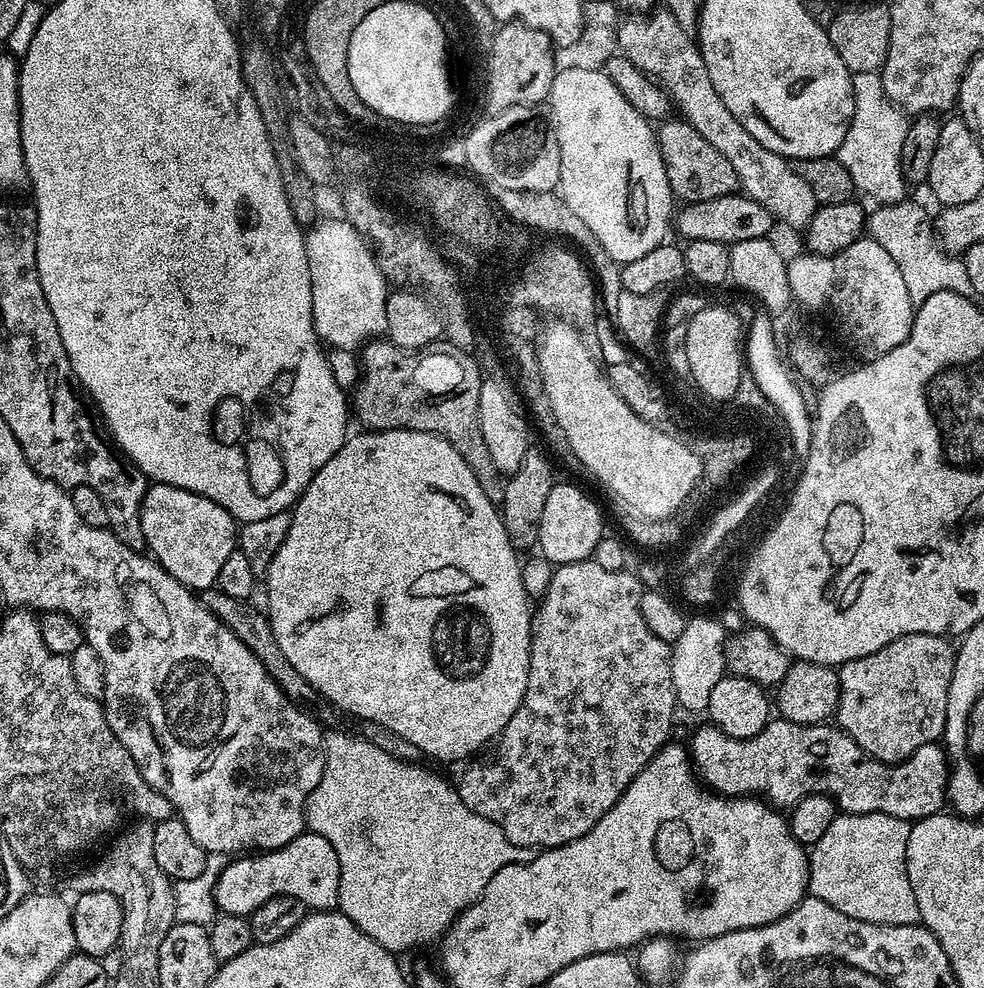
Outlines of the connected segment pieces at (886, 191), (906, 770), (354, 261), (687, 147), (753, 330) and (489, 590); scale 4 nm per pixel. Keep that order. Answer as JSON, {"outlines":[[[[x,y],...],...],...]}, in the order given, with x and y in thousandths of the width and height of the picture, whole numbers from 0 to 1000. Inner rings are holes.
{"outlines":[[[[867,73],[866,94],[868,95],[866,122],[860,132],[860,140],[856,140],[854,151],[848,157],[856,164],[856,168],[860,168],[873,197],[891,202],[889,205],[894,209],[916,205],[920,201],[919,189],[921,189],[917,176],[917,144],[921,141],[924,118],[902,98],[893,73]]],[[[785,727],[769,745],[757,749],[738,744],[723,731],[716,734],[716,737],[709,738],[703,745],[701,768],[708,786],[723,801],[733,806],[775,808],[790,819],[801,820],[812,810],[819,808],[821,803],[834,802],[837,806],[846,807],[850,811],[851,819],[863,826],[904,824],[909,828],[917,828],[924,832],[950,826],[958,819],[955,817],[960,817],[965,774],[962,760],[954,752],[933,755],[933,759],[929,759],[925,767],[916,769],[913,773],[897,773],[895,769],[888,769],[878,762],[872,751],[868,751],[868,747],[860,744],[854,736],[841,731],[808,733],[802,729]]],[[[325,221],[312,232],[309,248],[317,286],[317,325],[326,345],[337,352],[362,354],[379,342],[389,341],[394,335],[392,306],[396,287],[386,275],[374,244],[353,223]]],[[[694,119],[683,120],[676,120],[666,131],[666,136],[667,147],[671,150],[673,164],[677,168],[677,180],[683,189],[684,199],[688,203],[704,206],[717,200],[745,197],[750,190],[746,168],[742,168],[742,164],[738,160],[734,160],[734,156],[730,156],[730,152],[726,152],[726,148],[722,148],[722,144],[717,144],[717,140],[713,140],[713,136],[709,136],[709,132],[705,132],[705,128],[701,128],[698,121]]],[[[778,314],[768,316],[761,334],[760,331],[758,334],[756,344],[757,369],[760,378],[767,385],[769,393],[790,413],[796,423],[804,455],[807,455],[809,463],[816,464],[822,457],[823,443],[825,442],[823,411],[815,403],[812,388],[808,385],[794,351],[793,354],[791,352],[784,317]]],[[[370,435],[367,438],[367,441],[358,439],[351,444],[348,452],[339,460],[339,464],[335,464],[335,468],[331,468],[331,472],[327,472],[327,476],[323,476],[323,480],[319,480],[319,484],[313,489],[311,496],[304,504],[303,513],[296,517],[297,527],[295,528],[294,539],[291,540],[290,548],[278,561],[270,580],[270,586],[272,586],[270,622],[272,629],[276,631],[278,646],[283,650],[283,658],[291,666],[291,670],[295,670],[295,674],[299,674],[299,678],[303,678],[303,682],[307,682],[307,686],[313,689],[313,695],[318,701],[326,700],[329,703],[326,705],[332,712],[345,718],[347,722],[359,721],[362,727],[366,729],[378,728],[396,739],[400,739],[400,743],[419,749],[424,759],[432,766],[440,765],[443,769],[473,768],[472,770],[475,770],[480,767],[475,767],[475,765],[482,764],[495,749],[503,750],[507,746],[508,740],[514,735],[514,731],[518,731],[518,727],[522,727],[522,719],[526,719],[526,715],[535,702],[535,690],[539,686],[539,654],[541,653],[541,624],[543,619],[542,616],[537,616],[537,599],[533,596],[533,583],[528,580],[528,567],[524,564],[527,562],[514,540],[512,527],[505,511],[498,504],[494,504],[494,500],[490,500],[490,492],[486,492],[478,472],[474,472],[470,460],[465,460],[465,455],[461,455],[461,451],[457,451],[457,447],[432,437],[379,437]]]]}

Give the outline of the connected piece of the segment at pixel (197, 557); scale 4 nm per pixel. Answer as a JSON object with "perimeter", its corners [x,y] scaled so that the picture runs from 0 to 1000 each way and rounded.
{"perimeter":[[[155,489],[151,493],[142,513],[142,531],[149,558],[159,570],[196,597],[216,594],[222,577],[242,555],[242,530],[236,521],[222,508],[181,492]]]}

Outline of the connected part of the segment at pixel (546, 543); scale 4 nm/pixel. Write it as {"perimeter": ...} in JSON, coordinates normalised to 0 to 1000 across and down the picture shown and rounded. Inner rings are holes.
{"perimeter":[[[562,489],[555,512],[551,512],[551,524],[547,532],[547,559],[550,559],[561,573],[582,571],[599,566],[611,546],[616,541],[614,522],[610,514],[585,490]]]}

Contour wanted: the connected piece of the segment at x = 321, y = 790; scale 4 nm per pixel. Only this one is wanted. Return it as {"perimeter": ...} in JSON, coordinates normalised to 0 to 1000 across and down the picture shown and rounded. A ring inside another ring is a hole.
{"perimeter":[[[337,740],[330,744],[329,778],[323,796],[313,805],[311,834],[316,841],[331,848],[331,852],[335,852],[335,856],[339,856],[339,874],[343,880],[343,886],[339,891],[339,907],[343,912],[345,922],[349,923],[352,929],[356,929],[356,933],[360,933],[360,937],[364,937],[364,941],[368,941],[368,945],[376,945],[376,949],[380,949],[380,953],[384,953],[392,963],[408,966],[407,964],[421,959],[422,955],[431,955],[434,951],[446,952],[451,944],[458,939],[459,934],[490,906],[498,889],[502,885],[506,885],[506,881],[510,881],[510,877],[533,874],[544,868],[546,859],[532,858],[518,852],[503,832],[482,824],[482,820],[478,820],[474,816],[474,812],[470,812],[466,801],[460,795],[458,798],[445,782],[430,777],[430,772],[405,769],[392,763],[392,759],[380,755],[380,751],[359,745],[354,741]]]}

